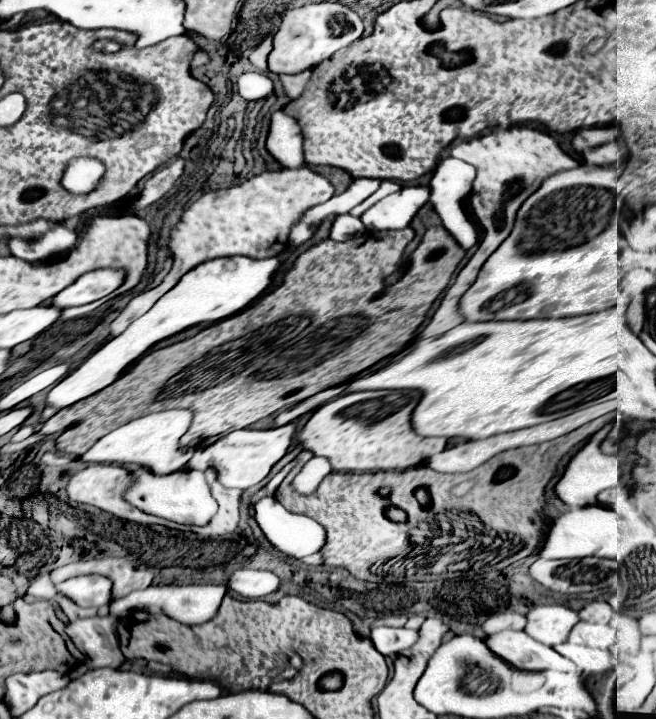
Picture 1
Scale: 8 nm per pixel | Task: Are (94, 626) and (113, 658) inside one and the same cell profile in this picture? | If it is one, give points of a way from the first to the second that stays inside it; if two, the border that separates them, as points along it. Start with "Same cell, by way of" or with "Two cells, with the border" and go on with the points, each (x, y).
Same cell, by way of (95, 640)

